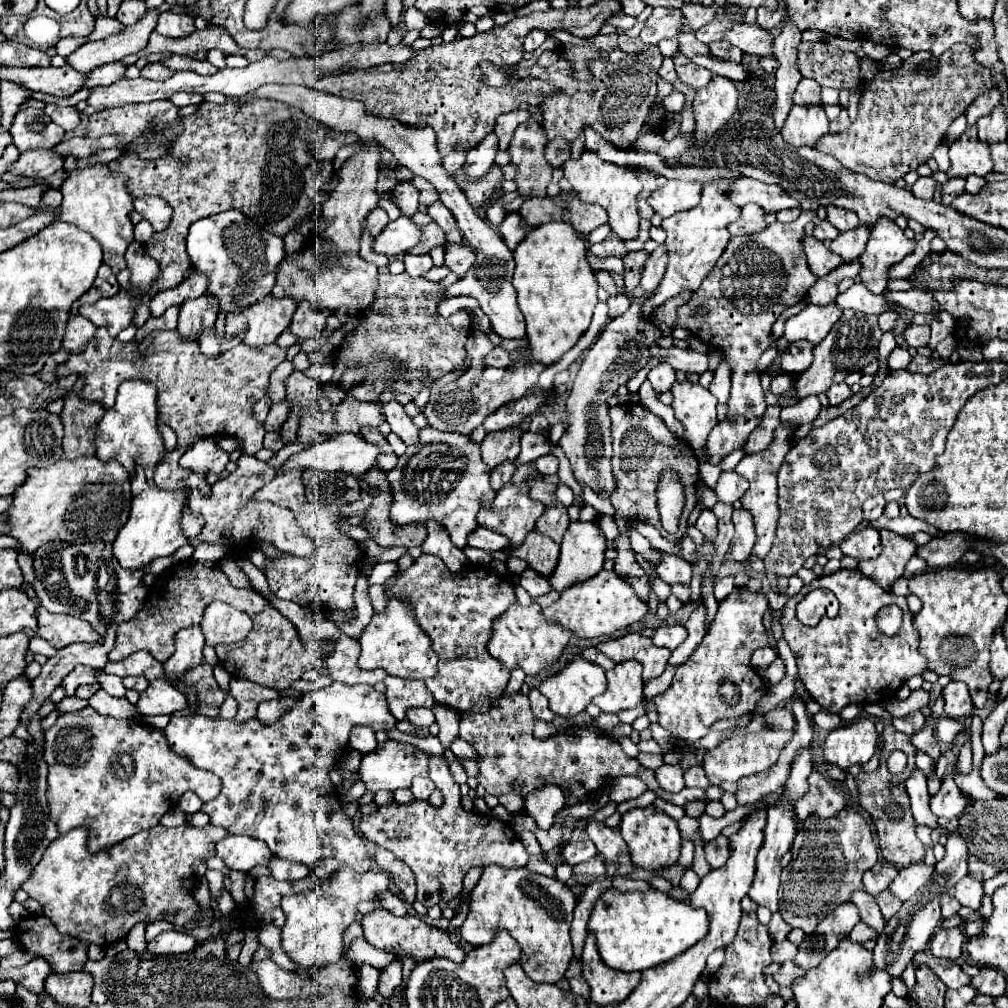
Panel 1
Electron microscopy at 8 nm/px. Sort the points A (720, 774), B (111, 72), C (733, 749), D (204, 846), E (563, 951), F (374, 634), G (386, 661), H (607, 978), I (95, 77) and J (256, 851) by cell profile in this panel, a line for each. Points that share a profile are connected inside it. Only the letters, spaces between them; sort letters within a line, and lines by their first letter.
A C
B I
D
E
F G
H
J

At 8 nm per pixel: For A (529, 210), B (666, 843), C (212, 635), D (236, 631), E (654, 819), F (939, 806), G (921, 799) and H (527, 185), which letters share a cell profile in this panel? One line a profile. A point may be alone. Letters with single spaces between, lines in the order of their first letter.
A
B E
C D
F
G
H

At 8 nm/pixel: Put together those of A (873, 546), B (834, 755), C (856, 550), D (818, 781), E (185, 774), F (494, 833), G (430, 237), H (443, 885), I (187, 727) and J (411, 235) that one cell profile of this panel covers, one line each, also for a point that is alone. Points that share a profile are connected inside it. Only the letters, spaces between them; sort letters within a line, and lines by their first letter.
A C
B
D
E
F H
G
I
J

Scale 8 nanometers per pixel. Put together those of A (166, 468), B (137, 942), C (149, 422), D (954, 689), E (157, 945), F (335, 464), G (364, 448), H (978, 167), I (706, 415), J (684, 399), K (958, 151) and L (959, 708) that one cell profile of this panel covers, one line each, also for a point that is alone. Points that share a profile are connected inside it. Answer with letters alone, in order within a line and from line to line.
A
B
C
D L
E
F G
H K
I J

